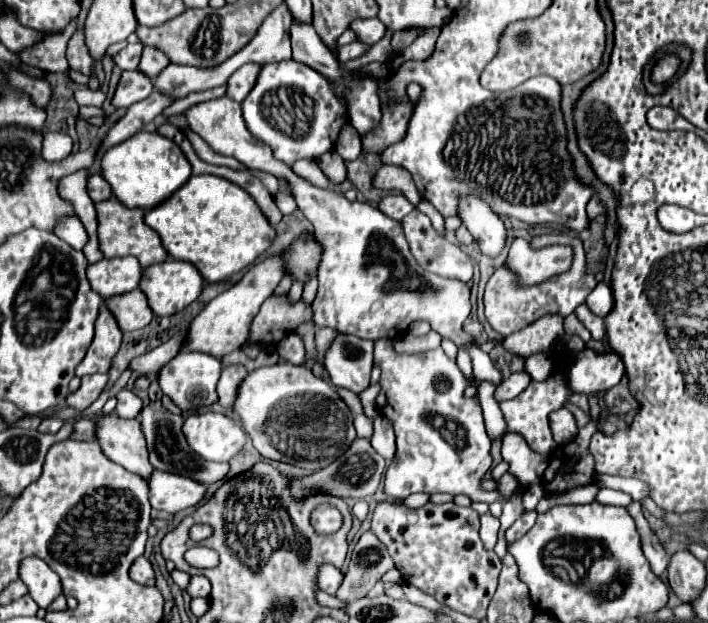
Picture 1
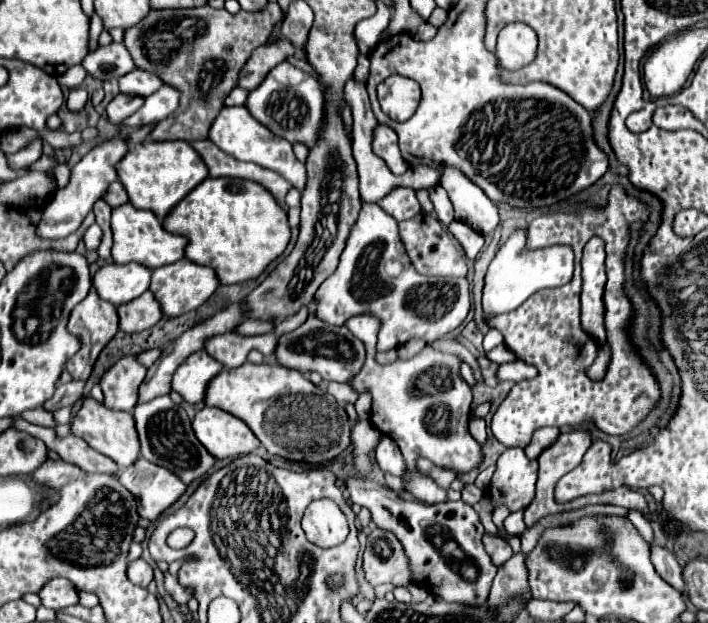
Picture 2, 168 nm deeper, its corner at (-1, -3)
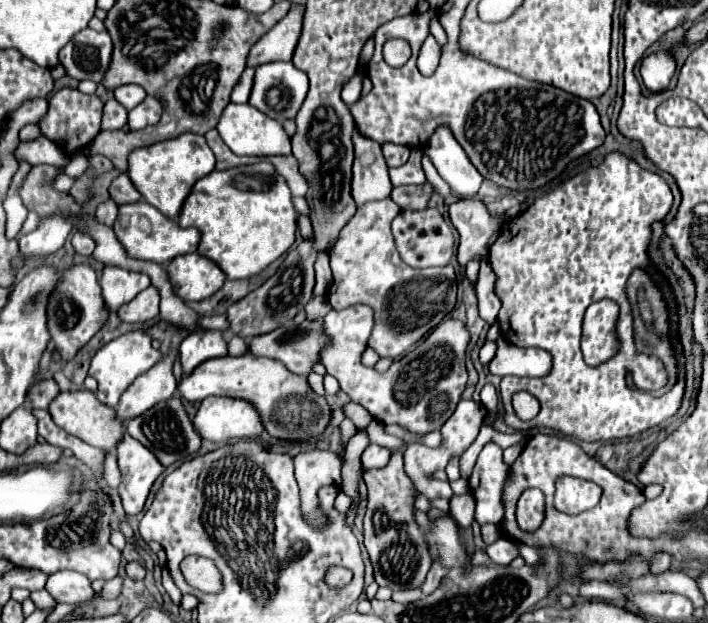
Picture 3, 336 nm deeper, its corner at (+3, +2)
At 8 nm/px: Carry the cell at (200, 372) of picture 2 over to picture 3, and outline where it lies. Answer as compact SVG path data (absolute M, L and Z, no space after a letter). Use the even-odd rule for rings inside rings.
M200 328L188 334L180 344L180 362L184 374L190 374L198 364L210 358L226 356L228 354L226 334L222 330L206 330Z

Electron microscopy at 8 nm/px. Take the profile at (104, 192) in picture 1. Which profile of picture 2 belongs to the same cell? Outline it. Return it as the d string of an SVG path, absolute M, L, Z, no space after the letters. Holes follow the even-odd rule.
M114 181L114 183L108 187L108 191L106 191L106 195L104 195L102 199L104 199L106 203L110 203L110 207L118 207L118 205L128 203L128 195L126 195L126 191L124 191L124 187L122 187L120 181Z

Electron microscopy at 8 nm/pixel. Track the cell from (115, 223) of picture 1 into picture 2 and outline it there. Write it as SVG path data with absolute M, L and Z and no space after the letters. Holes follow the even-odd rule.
M124 203L112 209L112 233L114 233L112 259L118 265L134 261L134 263L142 263L144 267L156 269L156 267L176 263L184 257L186 239L180 235L168 233L152 211L134 209L130 203Z

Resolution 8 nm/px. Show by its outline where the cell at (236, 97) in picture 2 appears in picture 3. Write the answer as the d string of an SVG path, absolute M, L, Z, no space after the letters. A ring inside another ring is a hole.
M246 68L238 80L238 84L232 90L232 102L248 102L250 88L252 88L252 78L254 78L254 68Z

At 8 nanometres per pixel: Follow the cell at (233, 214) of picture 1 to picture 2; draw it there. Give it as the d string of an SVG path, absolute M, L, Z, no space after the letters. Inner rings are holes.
M204 179L194 187L162 221L166 231L178 233L188 239L184 255L198 263L212 267L222 285L234 285L248 279L256 279L270 261L274 261L286 249L290 241L290 227L286 213L278 207L276 199L258 183L246 179Z

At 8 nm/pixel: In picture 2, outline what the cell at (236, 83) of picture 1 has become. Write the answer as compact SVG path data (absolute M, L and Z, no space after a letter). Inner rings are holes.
M280 39L274 45L266 45L266 47L262 45L262 47L254 49L250 59L246 61L246 65L240 71L238 87L246 89L248 93L254 91L264 81L268 71L272 67L276 67L278 63L282 63L286 59L286 55L294 55L294 47L286 39Z

